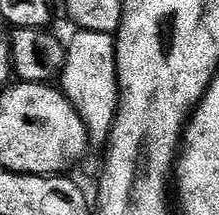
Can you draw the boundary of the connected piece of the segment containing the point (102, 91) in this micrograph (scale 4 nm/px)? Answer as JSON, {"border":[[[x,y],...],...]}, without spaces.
{"border":[[[78,30],[75,35],[66,46],[66,63],[62,65],[60,83],[62,82],[62,90],[66,93],[65,101],[74,105],[73,113],[80,119],[81,125],[86,127],[89,145],[102,148],[110,141],[114,117],[118,114],[116,38],[112,34],[87,30]]]}

